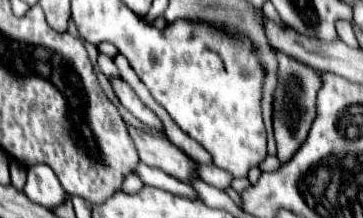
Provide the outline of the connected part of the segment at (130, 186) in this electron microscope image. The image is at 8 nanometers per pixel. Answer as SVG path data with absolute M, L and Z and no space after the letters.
M130 174L123 182L122 190L125 193L134 194L140 191L144 187L142 181L137 175Z

